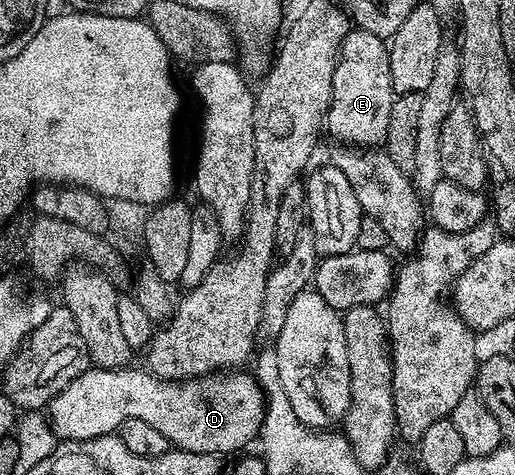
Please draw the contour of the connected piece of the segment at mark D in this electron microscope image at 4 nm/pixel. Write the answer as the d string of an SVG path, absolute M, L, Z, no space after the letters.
M89 366L79 372L46 409L52 433L61 441L89 440L119 433L126 418L138 418L160 431L173 449L217 458L239 453L244 450L239 448L259 437L266 397L251 371L224 370L190 380L162 380L140 368Z

